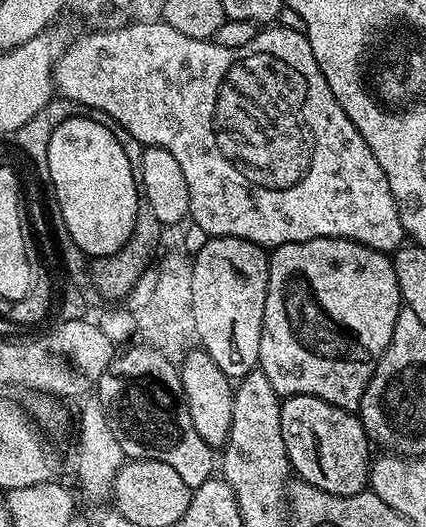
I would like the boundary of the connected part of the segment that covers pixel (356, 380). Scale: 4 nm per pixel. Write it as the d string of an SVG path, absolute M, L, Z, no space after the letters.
M319 237L275 246L268 258L268 294L260 328L259 372L270 379L278 395L310 395L329 401L339 409L359 410L376 363L392 341L401 308L393 258L371 244L347 237Z

